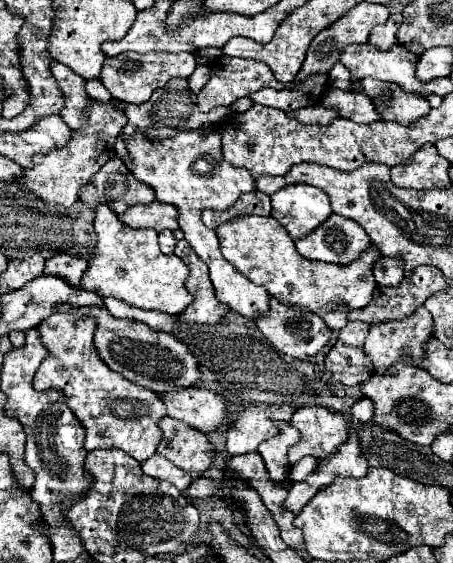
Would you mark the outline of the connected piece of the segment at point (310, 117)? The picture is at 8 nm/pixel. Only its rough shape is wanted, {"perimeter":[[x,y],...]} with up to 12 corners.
{"perimeter":[[322,104],[288,112],[306,124],[330,124],[338,118],[336,108]]}

